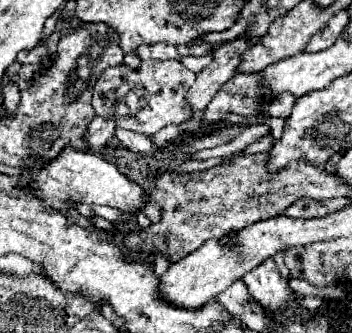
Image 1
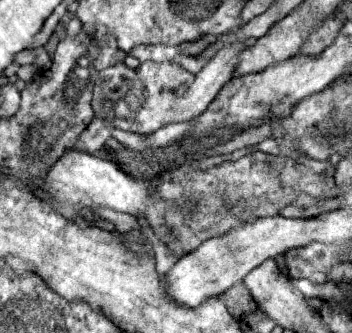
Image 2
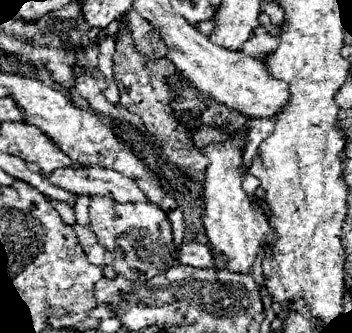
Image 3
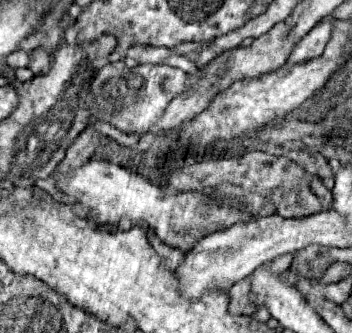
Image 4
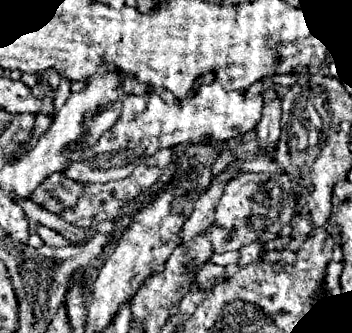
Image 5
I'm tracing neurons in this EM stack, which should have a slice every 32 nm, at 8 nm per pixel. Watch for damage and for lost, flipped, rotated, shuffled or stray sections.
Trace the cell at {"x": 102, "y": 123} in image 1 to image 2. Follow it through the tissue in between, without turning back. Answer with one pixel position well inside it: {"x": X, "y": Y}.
{"x": 96, "y": 135}

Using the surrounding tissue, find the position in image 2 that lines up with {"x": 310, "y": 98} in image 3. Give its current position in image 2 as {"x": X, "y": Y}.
{"x": 169, "y": 317}

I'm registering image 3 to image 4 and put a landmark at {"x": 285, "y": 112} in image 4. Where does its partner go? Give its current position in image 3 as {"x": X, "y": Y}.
{"x": 74, "y": 99}

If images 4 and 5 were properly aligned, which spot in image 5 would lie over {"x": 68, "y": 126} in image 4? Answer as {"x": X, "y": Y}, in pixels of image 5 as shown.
{"x": 290, "y": 151}

